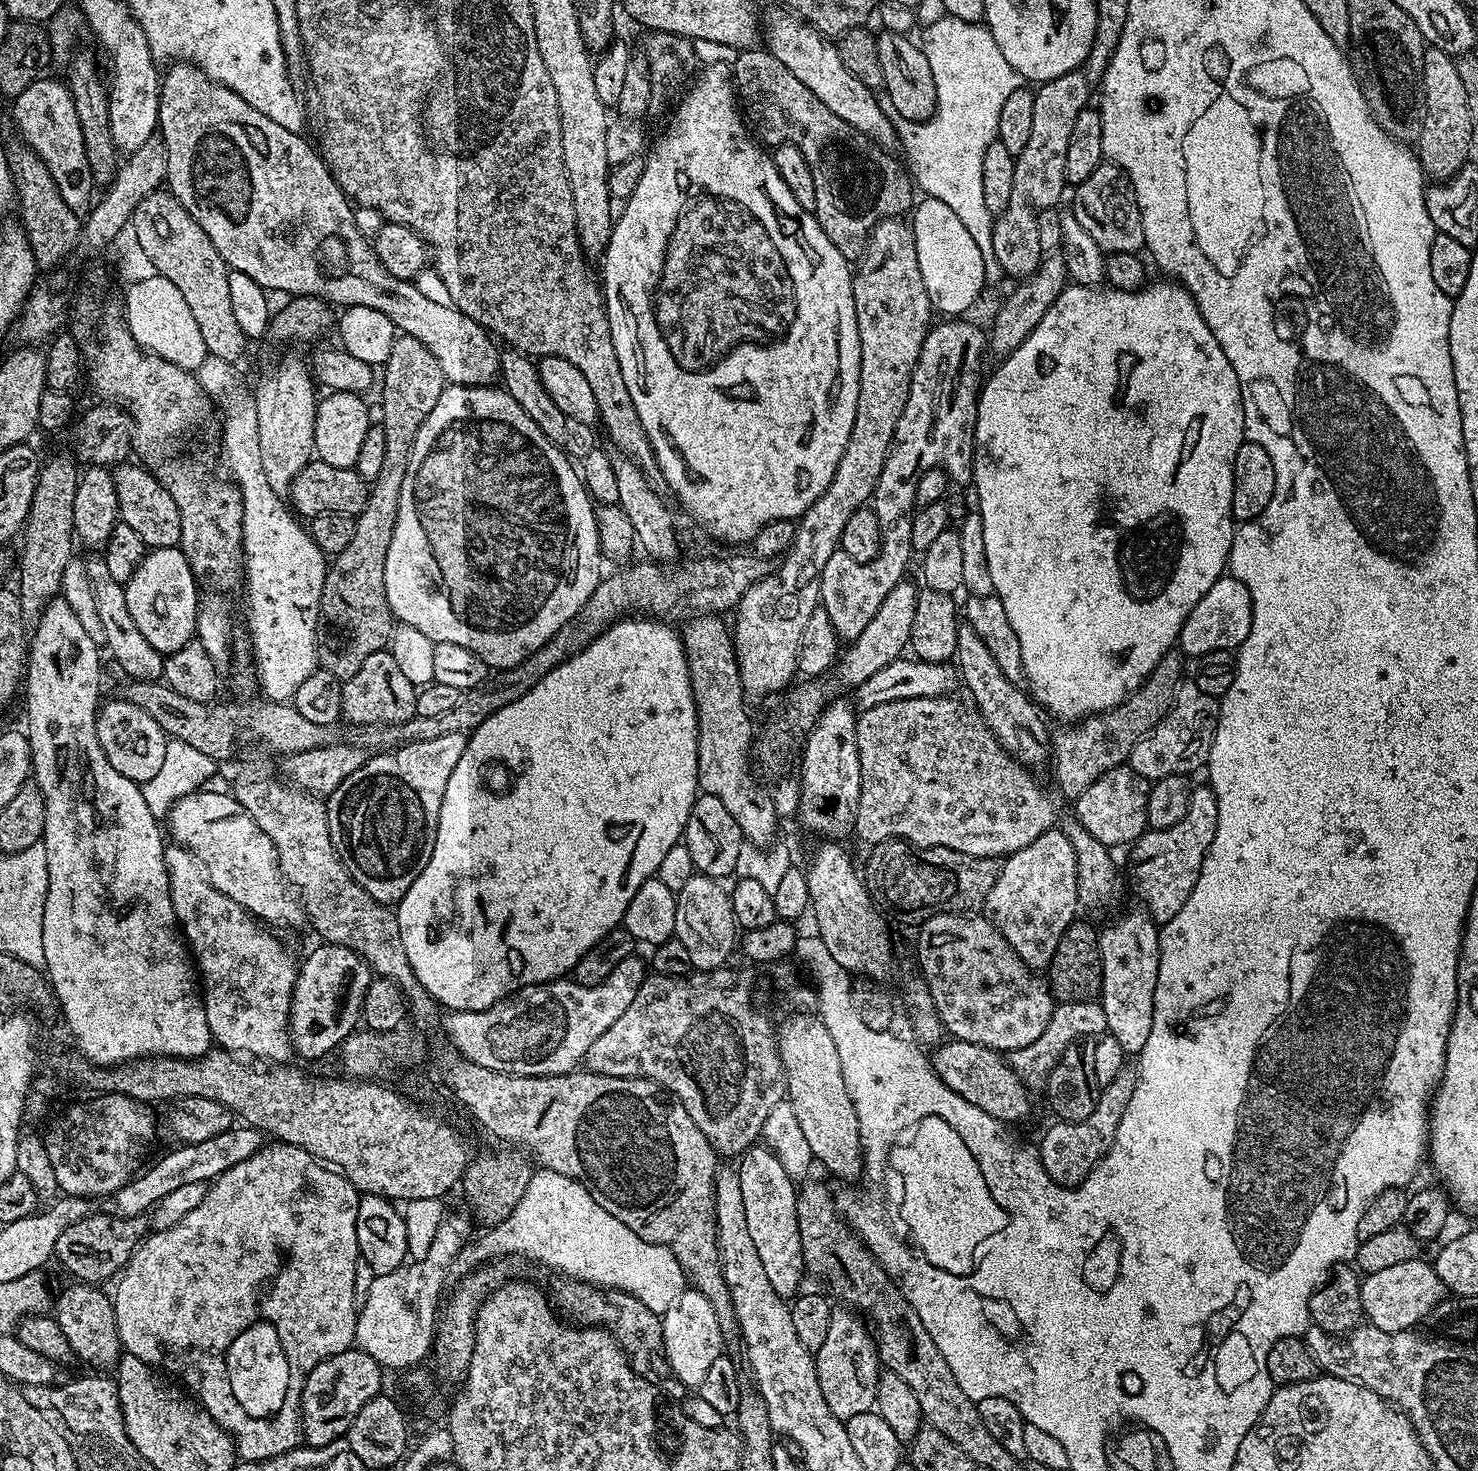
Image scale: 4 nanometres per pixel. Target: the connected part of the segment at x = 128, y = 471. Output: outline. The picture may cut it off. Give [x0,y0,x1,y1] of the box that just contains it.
[112,463,182,549]

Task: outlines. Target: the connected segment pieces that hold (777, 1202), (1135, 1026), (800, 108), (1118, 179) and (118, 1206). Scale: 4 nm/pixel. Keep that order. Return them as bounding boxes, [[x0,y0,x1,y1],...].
[[738,1146,806,1297],[1098,910,1160,1054],[732,46,914,261],[1072,161,1144,254],[100,1124,263,1218]]

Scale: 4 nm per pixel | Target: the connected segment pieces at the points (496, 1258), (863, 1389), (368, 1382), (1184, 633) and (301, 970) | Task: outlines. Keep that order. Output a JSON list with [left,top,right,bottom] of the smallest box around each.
[[448,1168,686,1314],[814,1306,882,1421],[300,1346,382,1448],[1178,574,1252,658],[288,943,374,1060]]

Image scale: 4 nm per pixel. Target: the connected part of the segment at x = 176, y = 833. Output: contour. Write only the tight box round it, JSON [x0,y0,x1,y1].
[166,790,305,928]

